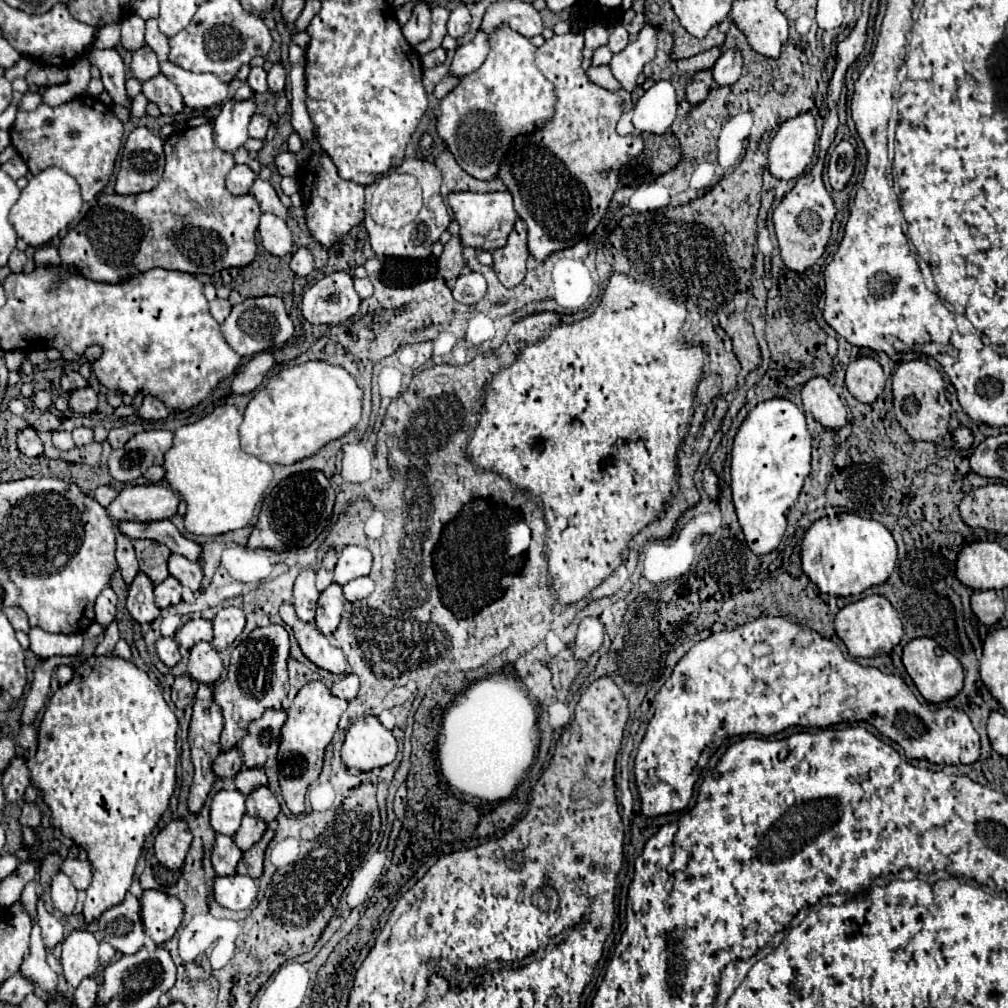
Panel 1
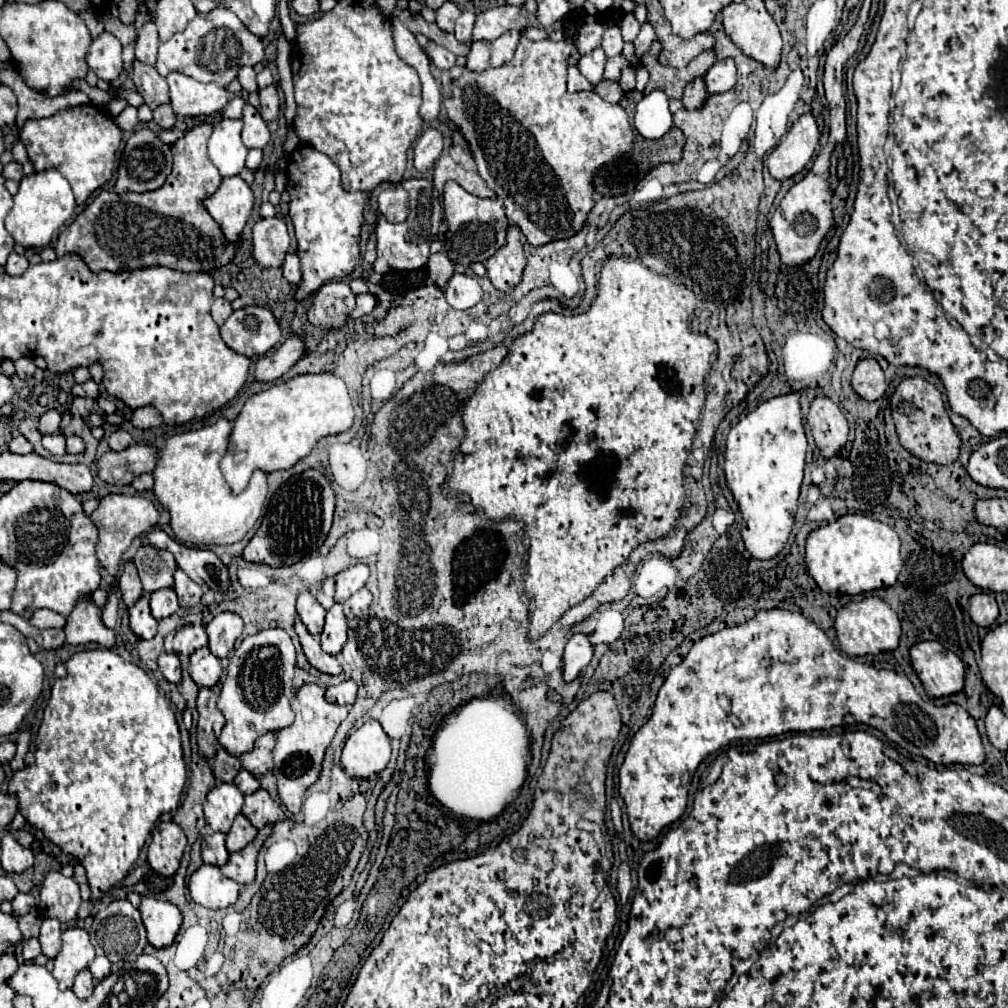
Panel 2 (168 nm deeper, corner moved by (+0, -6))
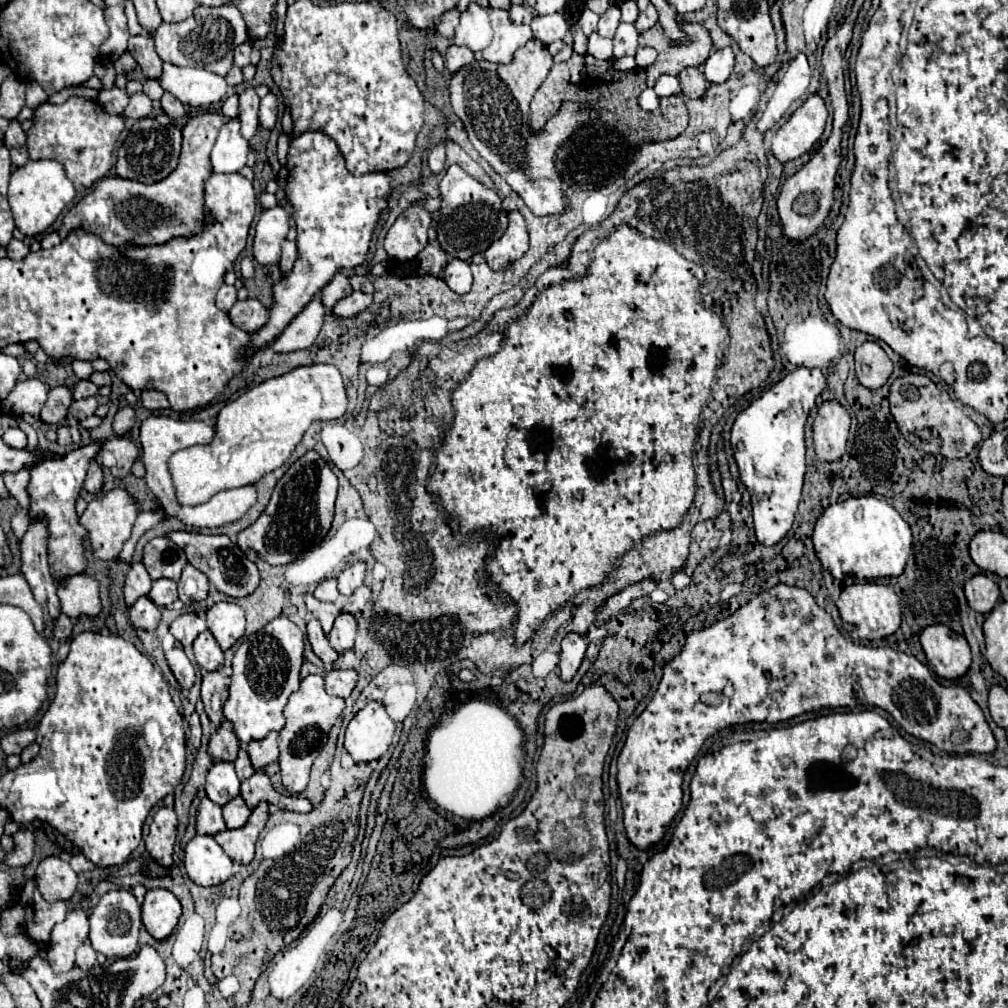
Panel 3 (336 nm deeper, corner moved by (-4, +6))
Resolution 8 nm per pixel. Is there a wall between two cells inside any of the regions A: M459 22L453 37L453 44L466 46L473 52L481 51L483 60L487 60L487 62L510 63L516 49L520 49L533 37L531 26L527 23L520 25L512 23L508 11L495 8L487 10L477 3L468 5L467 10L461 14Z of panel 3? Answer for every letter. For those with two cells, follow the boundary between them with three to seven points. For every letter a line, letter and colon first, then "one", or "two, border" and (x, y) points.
A: two, border (488, 10), (492, 37), (489, 44), (480, 50)

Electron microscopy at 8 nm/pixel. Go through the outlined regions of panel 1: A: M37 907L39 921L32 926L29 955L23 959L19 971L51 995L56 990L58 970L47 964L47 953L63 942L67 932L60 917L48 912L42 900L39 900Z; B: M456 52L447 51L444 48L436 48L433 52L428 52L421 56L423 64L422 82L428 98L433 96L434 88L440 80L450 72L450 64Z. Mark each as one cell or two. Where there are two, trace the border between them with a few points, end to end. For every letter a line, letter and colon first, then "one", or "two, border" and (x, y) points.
A: two, border (39, 921), (42, 943), (48, 951)
B: two, border (447, 52), (445, 59), (441, 63), (423, 69)

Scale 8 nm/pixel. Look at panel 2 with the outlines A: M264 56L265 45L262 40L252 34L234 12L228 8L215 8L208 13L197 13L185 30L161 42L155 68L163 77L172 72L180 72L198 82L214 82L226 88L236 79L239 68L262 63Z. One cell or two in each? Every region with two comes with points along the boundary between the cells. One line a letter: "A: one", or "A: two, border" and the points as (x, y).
A: one

